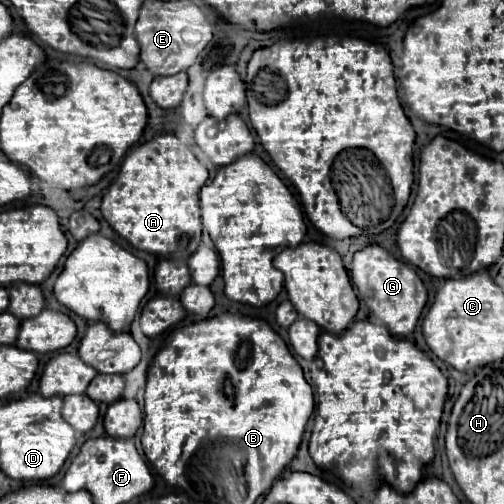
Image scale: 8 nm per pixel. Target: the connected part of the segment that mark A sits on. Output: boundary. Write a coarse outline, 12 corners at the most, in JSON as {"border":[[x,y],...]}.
{"border":[[174,134],[126,154],[100,212],[136,250],[188,260],[208,170]]}

